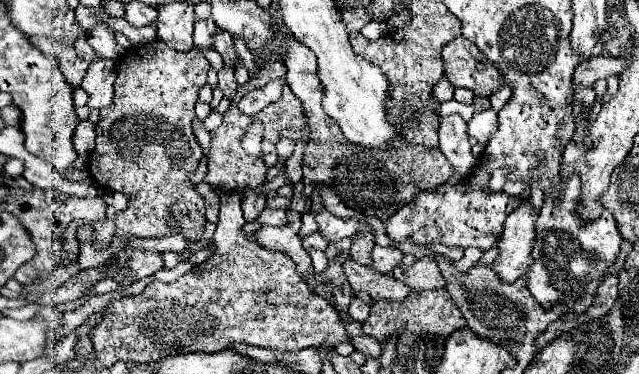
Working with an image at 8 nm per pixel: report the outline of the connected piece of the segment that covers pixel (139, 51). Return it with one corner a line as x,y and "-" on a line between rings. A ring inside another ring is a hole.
161,40
137,46
132,51
123,58
124,64
117,72
117,100
101,108
101,120
97,122
97,136
101,138
97,138
89,162
89,174
101,188
123,192
129,198
129,208
117,212
117,234
133,234
137,238
169,236
167,214
173,212
181,224
181,234
195,242
201,238
207,220
203,198
189,182
189,174
197,170
203,156
191,122
195,118
197,92
205,84
209,62
199,50
177,52
-
149,112
155,112
155,118
147,118
145,114

